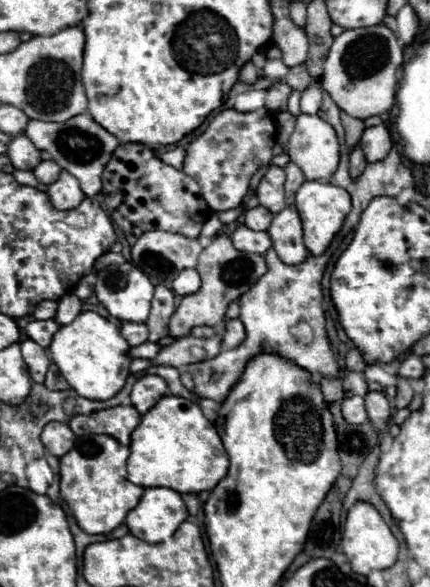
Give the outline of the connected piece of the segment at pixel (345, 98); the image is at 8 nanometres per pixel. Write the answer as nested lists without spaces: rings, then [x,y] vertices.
[[[385,26],[345,30],[335,38],[329,56],[325,60],[325,72],[321,76],[323,90],[329,92],[333,102],[353,118],[381,116],[395,104],[397,72],[403,66],[403,50],[397,44],[395,34]]]

